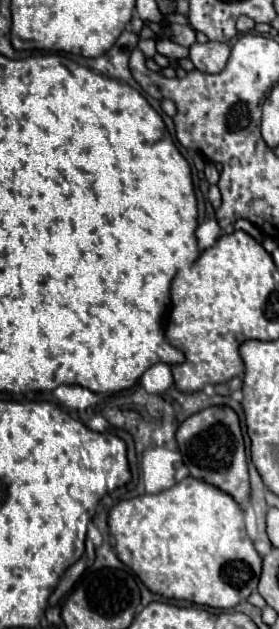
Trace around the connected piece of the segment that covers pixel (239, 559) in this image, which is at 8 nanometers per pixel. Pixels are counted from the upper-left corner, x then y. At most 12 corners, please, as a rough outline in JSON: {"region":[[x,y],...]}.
{"region":[[186,477],[120,501],[118,559],[152,593],[232,609],[262,557],[228,493]]}

